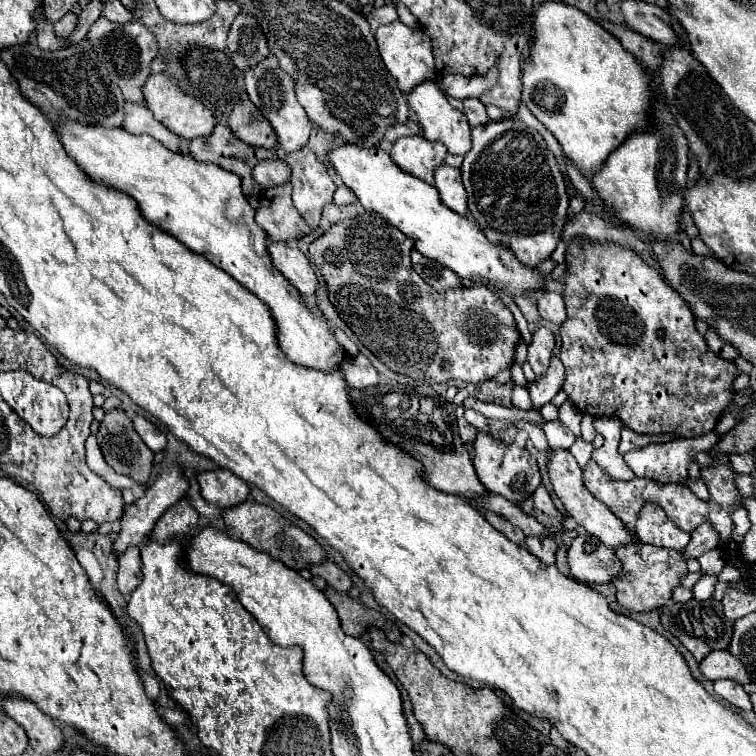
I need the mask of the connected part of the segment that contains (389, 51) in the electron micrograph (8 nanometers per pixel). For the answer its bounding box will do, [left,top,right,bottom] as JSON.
[376,21,436,93]

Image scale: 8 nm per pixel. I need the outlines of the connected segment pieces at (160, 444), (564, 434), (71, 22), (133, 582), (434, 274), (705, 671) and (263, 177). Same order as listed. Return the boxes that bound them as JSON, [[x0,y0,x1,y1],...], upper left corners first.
[[132,415,166,453],[542,421,576,449],[54,11,78,41],[118,547,142,597],[412,249,462,293],[700,651,750,685],[252,159,290,189]]

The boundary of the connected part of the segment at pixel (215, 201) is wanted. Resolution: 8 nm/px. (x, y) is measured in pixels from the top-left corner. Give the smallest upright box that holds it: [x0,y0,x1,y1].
[54,117,344,371]

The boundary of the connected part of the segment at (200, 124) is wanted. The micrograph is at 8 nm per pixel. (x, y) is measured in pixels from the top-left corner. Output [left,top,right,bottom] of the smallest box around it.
[142,73,214,141]

